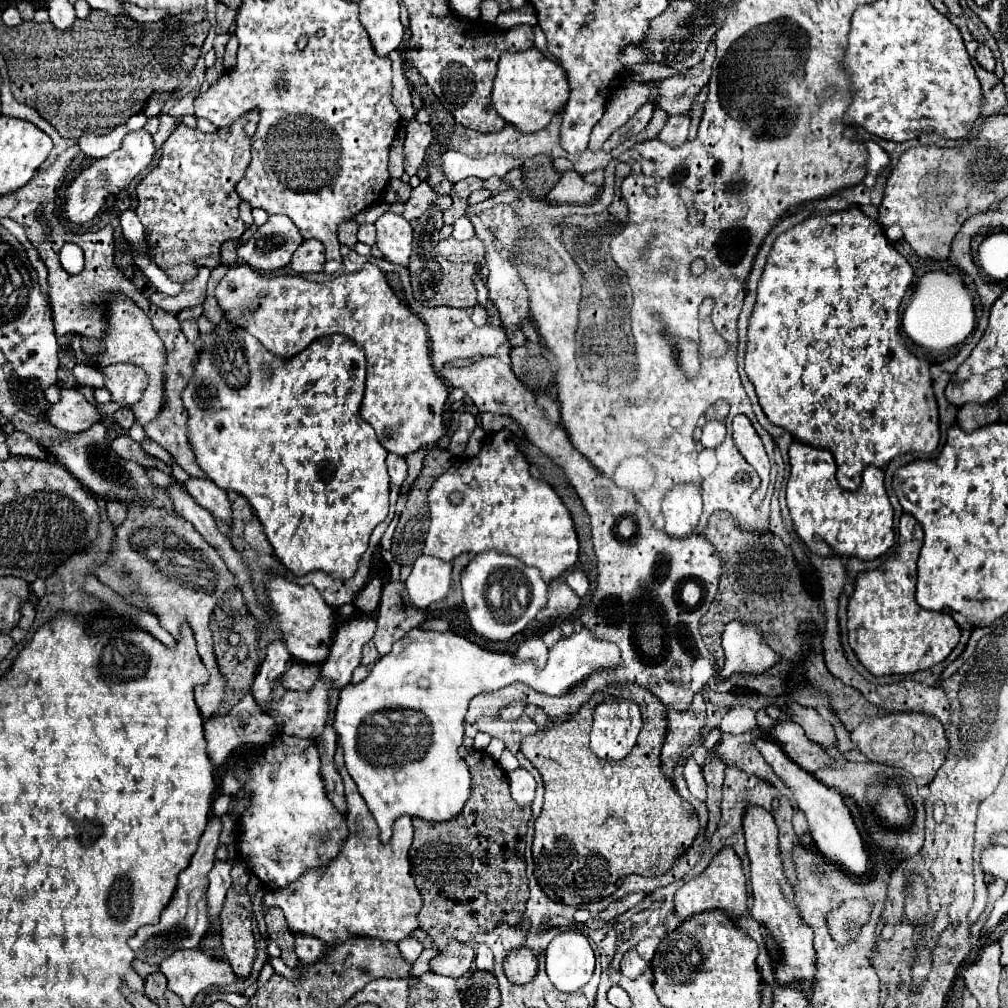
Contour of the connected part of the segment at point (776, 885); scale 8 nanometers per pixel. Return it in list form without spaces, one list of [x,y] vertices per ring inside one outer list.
[[[751,805],[749,809],[745,809],[743,831],[745,831],[745,849],[749,857],[749,869],[751,869],[751,891],[753,891],[751,915],[771,931],[771,935],[783,949],[781,963],[777,965],[777,981],[783,985],[795,983],[795,981],[813,983],[815,981],[813,931],[799,917],[799,911],[793,901],[791,883],[783,873],[779,845],[777,845],[777,825],[773,821],[773,815],[763,807]]]

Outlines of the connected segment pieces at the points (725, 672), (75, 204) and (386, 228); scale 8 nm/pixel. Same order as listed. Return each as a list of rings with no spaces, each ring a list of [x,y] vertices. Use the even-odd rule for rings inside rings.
[[[731,621],[723,633],[723,649],[725,649],[725,665],[717,673],[717,677],[725,679],[731,673],[763,673],[773,667],[779,657],[773,649],[769,649],[761,633],[753,627],[745,627],[737,621]]]
[[[145,129],[127,133],[125,141],[121,143],[121,149],[113,151],[109,157],[105,157],[101,161],[95,161],[87,171],[79,173],[79,177],[67,187],[67,191],[69,191],[69,193],[65,193],[67,219],[71,223],[91,221],[97,215],[97,211],[103,207],[103,203],[109,195],[123,191],[151,163],[153,153],[155,153],[155,147],[153,147],[151,133],[147,133]]]
[[[387,211],[377,219],[375,227],[377,227],[375,245],[383,253],[383,257],[391,263],[407,267],[411,255],[411,241],[413,241],[413,229],[409,221],[403,219],[401,215]]]

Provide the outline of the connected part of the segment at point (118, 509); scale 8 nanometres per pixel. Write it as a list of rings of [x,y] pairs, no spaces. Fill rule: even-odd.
[[[109,501],[109,503],[107,503],[107,513],[109,513],[109,519],[111,519],[115,525],[119,525],[119,523],[123,523],[123,519],[125,519],[127,505],[125,505],[125,503],[119,503],[119,501]]]

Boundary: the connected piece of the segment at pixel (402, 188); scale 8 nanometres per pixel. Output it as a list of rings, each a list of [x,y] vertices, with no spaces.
[[[391,179],[385,187],[385,193],[383,193],[383,201],[385,203],[405,203],[409,199],[409,193],[411,193],[411,185],[409,183],[403,183],[401,179]]]

